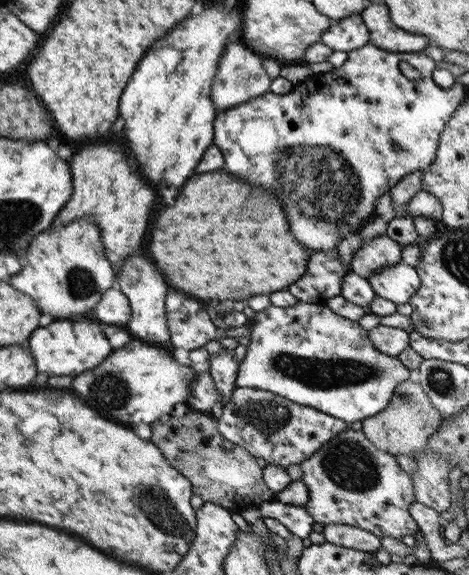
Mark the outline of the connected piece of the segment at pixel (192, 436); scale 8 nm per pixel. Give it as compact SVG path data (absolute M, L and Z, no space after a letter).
M188 410L182 417L166 417L160 421L155 421L150 425L151 436L148 439L161 452L165 461L183 474L191 484L191 491L204 502L218 505L228 511L236 510L241 512L247 507L256 507L258 504L274 499L273 493L263 481L262 468L255 462L255 457L251 456L245 449L227 441L215 426L216 414L205 414Z

